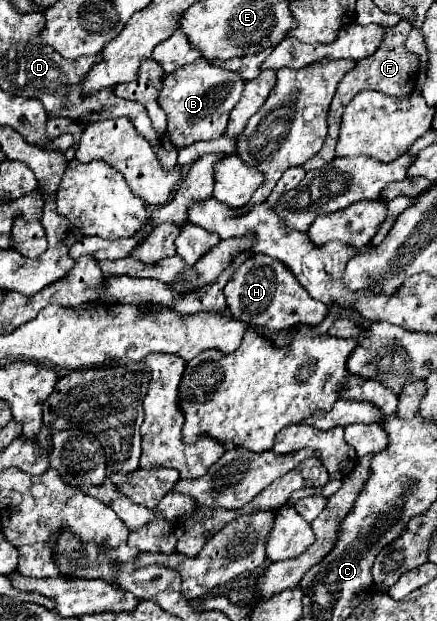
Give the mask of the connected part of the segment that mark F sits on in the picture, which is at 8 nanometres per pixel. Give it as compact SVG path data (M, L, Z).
M401 19L397 25L393 27L387 27L385 29L385 35L383 35L383 41L381 41L381 47L367 59L361 59L357 63L357 67L353 71L349 71L341 81L339 81L339 87L337 87L337 93L331 101L331 109L329 109L329 115L327 115L327 123L329 123L329 133L327 133L327 139L325 139L325 145L323 149L313 157L309 159L309 163L303 165L305 171L313 171L313 169L319 169L323 167L325 163L333 161L335 159L335 145L337 145L337 135L339 135L339 123L341 123L341 113L343 109L347 107L347 103L359 93L359 91L365 91L365 89L373 89L373 91L381 91L385 95L391 95L391 97L405 97L409 95L409 91L415 89L415 81L417 81L417 75L419 75L419 55L411 53L405 49L405 41L407 41L407 35L411 31L411 25Z

